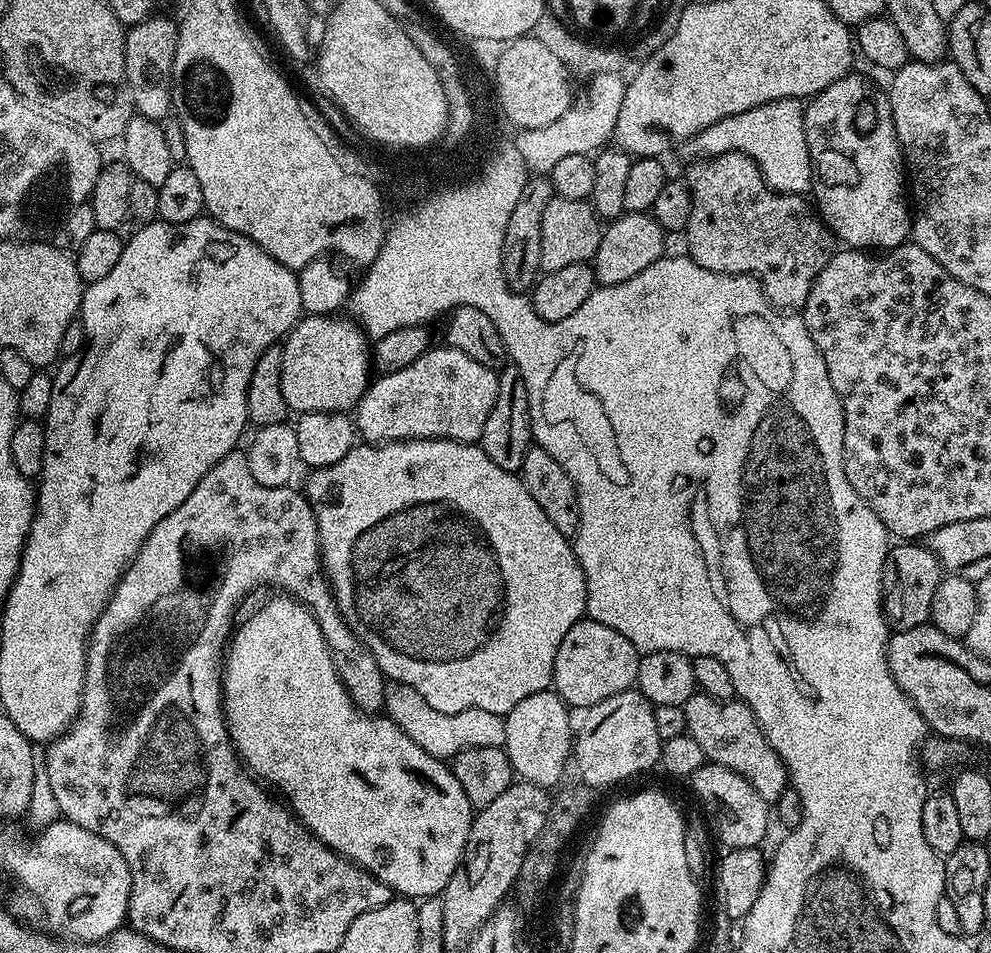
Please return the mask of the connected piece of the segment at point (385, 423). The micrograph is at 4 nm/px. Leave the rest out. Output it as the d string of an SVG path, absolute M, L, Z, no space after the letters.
M429 347L410 366L373 379L354 409L356 431L367 443L394 440L457 440L477 443L498 398L497 369L474 362L462 350Z

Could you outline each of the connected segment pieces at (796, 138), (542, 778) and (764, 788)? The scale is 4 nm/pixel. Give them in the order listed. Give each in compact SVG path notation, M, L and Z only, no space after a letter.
M771 100L762 106L742 110L742 114L730 114L714 126L706 126L697 136L687 141L686 148L697 157L707 158L741 152L746 154L762 170L764 180L775 192L789 192L799 196L812 192L812 163L806 146L804 129L805 105L798 100Z
M554 690L539 692L538 694L530 694L530 698L522 698L522 702L518 702L518 706L514 706L514 710L510 710L508 715L504 717L504 725L506 726L506 742L503 749L507 754L512 767L513 773L523 783L536 784L539 788L551 789L552 784L559 785L561 783L560 775L564 772L564 767L569 767L570 757L574 752L574 720L572 724L573 713L561 696Z
M699 690L682 705L686 714L686 733L698 742L702 754L713 764L721 764L734 774L742 774L758 794L769 802L776 802L785 788L789 787L788 767L778 758L778 754L766 742L754 714L739 698L735 700L715 700Z

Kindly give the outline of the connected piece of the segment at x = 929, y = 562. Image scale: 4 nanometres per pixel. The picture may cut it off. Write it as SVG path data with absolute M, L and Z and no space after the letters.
M900 542L889 547L888 557L882 570L880 604L884 608L884 619L892 632L910 630L914 626L929 623L934 602L934 590L942 578L938 558L920 542Z

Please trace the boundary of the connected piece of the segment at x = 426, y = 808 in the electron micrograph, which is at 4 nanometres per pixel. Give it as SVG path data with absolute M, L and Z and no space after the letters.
M276 594L273 600L266 601L249 620L242 620L239 621L238 627L233 631L226 645L222 665L222 687L224 725L228 728L232 747L236 749L236 754L245 769L269 789L277 788L292 815L325 846L332 848L338 855L344 856L360 868L365 868L371 876L377 876L387 888L392 889L393 893L404 898L441 895L446 882L450 882L454 870L460 867L463 861L464 847L468 841L474 815L473 806L467 800L466 793L459 785L458 778L455 777L451 767L441 757L426 754L426 750L422 750L422 746L418 746L418 742L414 742L414 738L410 738L410 734L403 732L388 715L366 712L354 703L346 686L340 681L340 675L332 661L332 651L328 648L326 638L322 638L322 630L318 622L299 600L293 600L287 594Z

